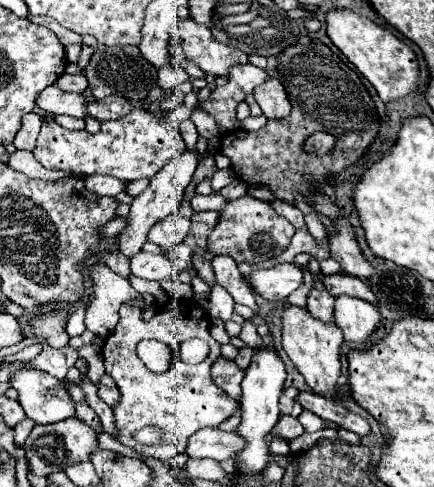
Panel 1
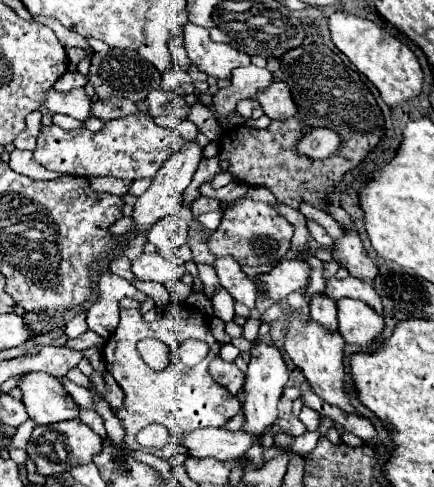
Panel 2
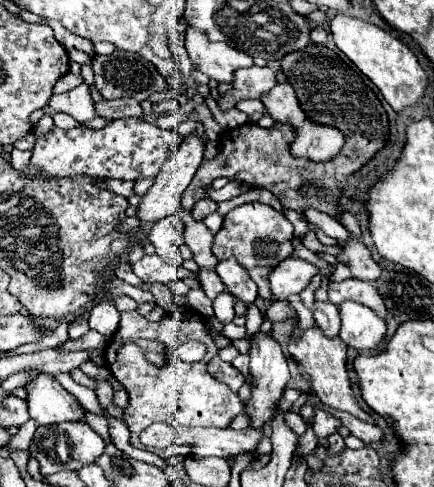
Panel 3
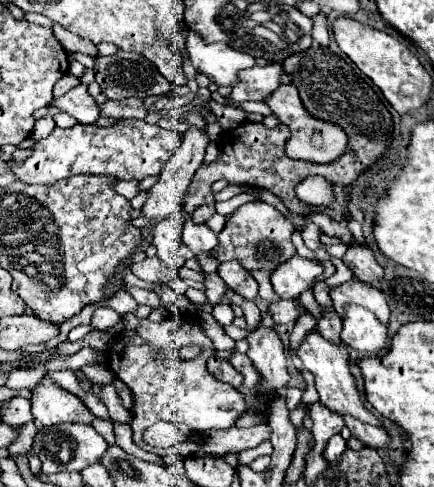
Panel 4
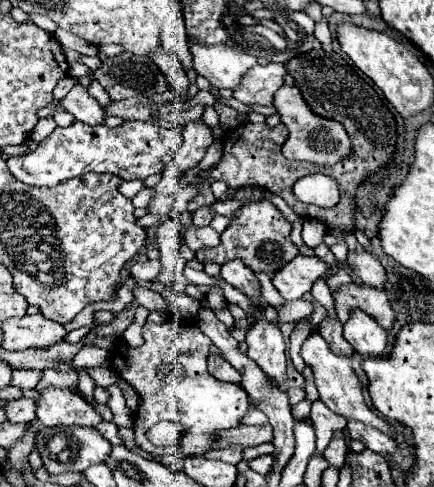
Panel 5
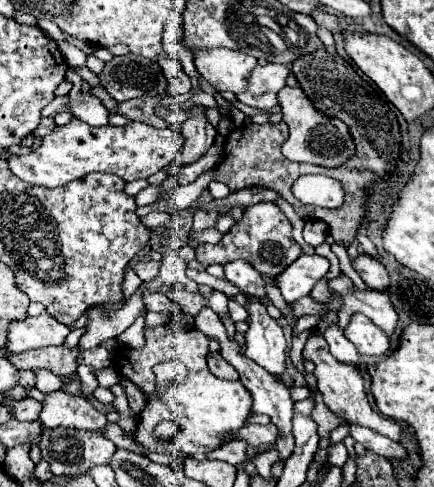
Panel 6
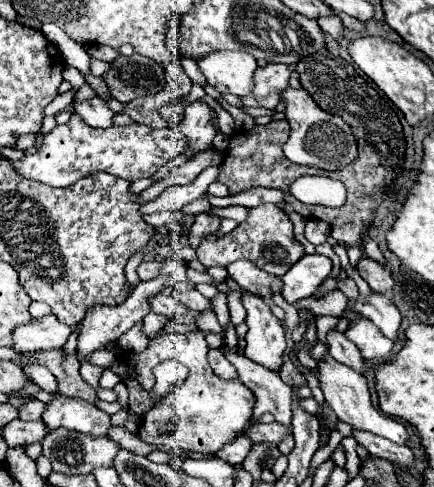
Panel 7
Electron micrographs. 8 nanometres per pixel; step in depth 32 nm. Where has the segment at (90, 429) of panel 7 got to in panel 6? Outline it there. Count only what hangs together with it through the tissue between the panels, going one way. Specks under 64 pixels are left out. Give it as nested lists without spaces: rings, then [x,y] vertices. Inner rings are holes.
[[[56,390],[48,392],[42,402],[40,424],[44,424],[46,428],[64,426],[102,432],[102,428],[106,426],[106,416],[98,412],[86,398]]]

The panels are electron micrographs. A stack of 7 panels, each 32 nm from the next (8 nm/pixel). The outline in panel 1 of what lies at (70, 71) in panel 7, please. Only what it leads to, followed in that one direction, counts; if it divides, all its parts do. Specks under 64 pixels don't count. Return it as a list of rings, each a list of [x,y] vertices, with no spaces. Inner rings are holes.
[[[56,84],[44,88],[38,98],[36,106],[46,114],[68,114],[76,118],[86,118],[86,102],[80,94],[68,94],[56,88]]]

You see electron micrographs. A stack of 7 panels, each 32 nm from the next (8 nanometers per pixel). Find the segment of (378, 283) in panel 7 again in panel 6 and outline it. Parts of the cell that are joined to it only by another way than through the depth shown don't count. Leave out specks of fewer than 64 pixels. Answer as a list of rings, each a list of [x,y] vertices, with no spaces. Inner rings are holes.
[[[358,254],[352,260],[352,266],[360,274],[360,278],[366,282],[368,288],[374,288],[374,290],[386,290],[388,288],[390,278],[388,278],[388,272],[380,260],[376,260],[368,254]]]

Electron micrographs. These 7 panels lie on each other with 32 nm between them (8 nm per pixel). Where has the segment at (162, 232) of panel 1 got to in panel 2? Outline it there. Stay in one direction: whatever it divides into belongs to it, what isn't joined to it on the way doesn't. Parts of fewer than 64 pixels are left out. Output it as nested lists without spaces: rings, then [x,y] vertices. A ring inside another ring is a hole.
[[[178,214],[158,220],[148,232],[148,242],[156,244],[158,252],[176,264],[178,264],[176,248],[178,244],[184,244],[186,238],[188,238],[188,222],[182,220]]]

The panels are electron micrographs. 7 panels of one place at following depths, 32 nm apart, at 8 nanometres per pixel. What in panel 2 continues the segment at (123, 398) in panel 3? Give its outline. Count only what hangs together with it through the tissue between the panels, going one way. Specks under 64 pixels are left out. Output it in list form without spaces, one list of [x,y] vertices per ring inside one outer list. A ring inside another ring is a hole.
[[[110,374],[104,376],[104,382],[106,382],[106,394],[104,394],[104,400],[106,400],[114,410],[120,408],[122,402],[124,402],[124,394],[122,394],[120,386],[116,384],[116,380],[114,380]]]

